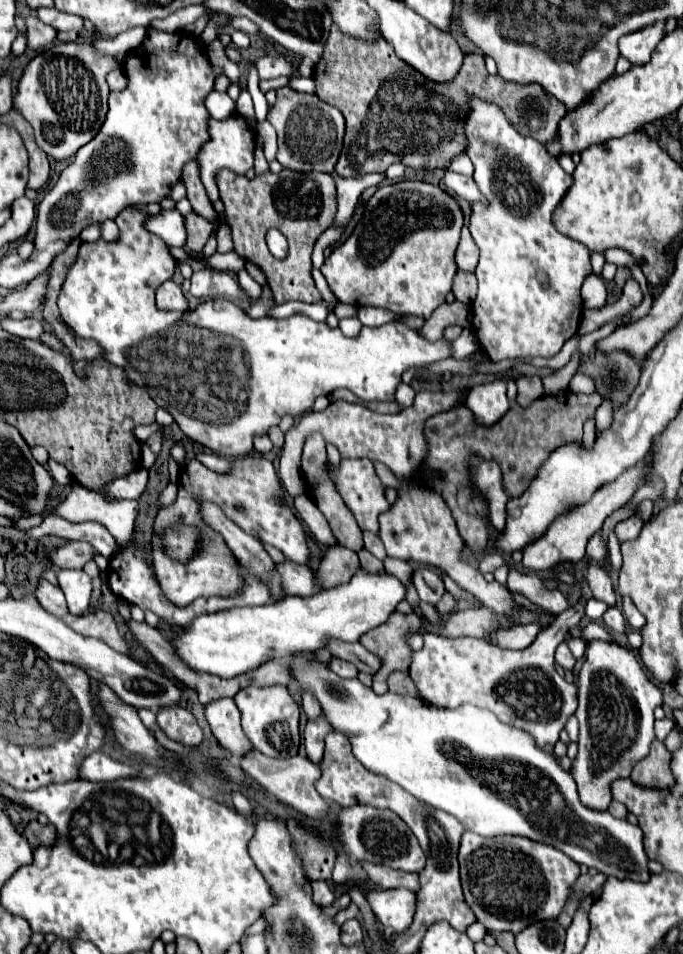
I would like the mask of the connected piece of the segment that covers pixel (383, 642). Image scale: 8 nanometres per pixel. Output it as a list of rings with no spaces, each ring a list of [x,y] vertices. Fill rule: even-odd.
[[[393,612],[385,624],[363,634],[359,642],[373,654],[379,654],[383,660],[399,658],[399,670],[407,670],[413,654],[409,638],[419,632],[419,626],[419,616]]]

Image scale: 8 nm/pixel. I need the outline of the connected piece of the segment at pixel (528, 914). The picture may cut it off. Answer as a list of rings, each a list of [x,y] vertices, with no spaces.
[[[465,832],[461,838],[459,848],[459,864],[461,864],[461,884],[463,894],[469,904],[469,908],[475,912],[477,920],[489,930],[489,932],[521,932],[527,926],[539,922],[557,918],[561,910],[565,908],[567,900],[571,898],[571,886],[579,878],[579,866],[561,850],[541,844],[535,840],[529,840],[525,836],[495,836],[495,838],[483,838],[479,834]]]

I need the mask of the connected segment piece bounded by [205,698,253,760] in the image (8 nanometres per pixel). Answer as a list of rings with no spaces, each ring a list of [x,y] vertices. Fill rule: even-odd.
[[[223,698],[219,702],[207,704],[205,716],[211,726],[213,736],[237,760],[241,760],[247,754],[247,750],[253,750],[247,734],[241,728],[241,714],[239,714],[239,708],[235,706],[233,698]]]

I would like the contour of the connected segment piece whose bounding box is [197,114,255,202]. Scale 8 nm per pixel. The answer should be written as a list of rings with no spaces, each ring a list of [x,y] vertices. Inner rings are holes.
[[[233,114],[227,120],[211,120],[209,122],[209,136],[211,136],[211,140],[203,146],[203,152],[199,152],[197,158],[199,158],[201,166],[205,164],[205,170],[201,170],[205,190],[207,190],[209,198],[211,198],[211,202],[217,202],[219,200],[219,188],[217,188],[219,170],[227,168],[227,170],[231,170],[235,174],[245,174],[249,168],[253,168],[255,138],[253,138],[253,132],[247,128],[247,122],[239,114]]]

